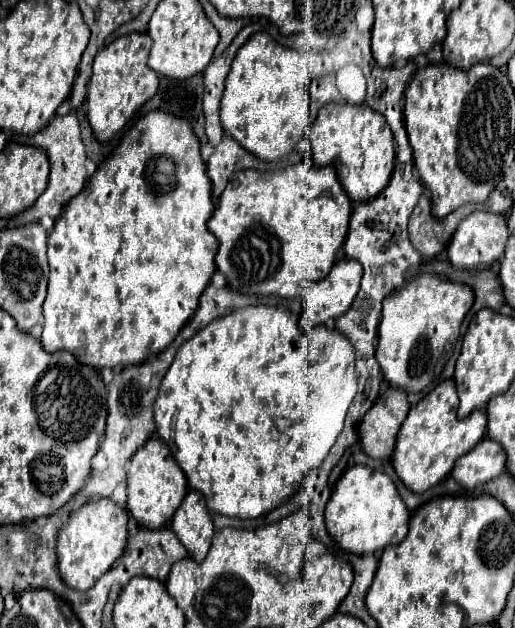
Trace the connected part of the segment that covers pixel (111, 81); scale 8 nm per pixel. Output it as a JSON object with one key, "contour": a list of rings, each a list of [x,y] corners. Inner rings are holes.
{"contour":[[[128,33],[106,45],[94,59],[94,73],[88,83],[86,115],[94,137],[100,143],[110,141],[128,119],[158,91],[158,75],[148,67],[152,39],[148,33]]]}

